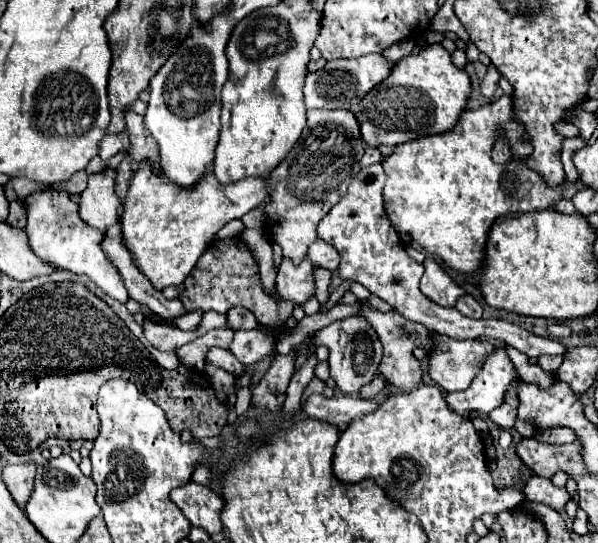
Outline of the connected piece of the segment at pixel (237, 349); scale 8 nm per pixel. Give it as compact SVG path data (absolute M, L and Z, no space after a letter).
M260 329L252 331L234 331L234 341L230 351L242 365L254 365L256 361L264 359L266 355L276 351L276 343L272 337L262 333Z

